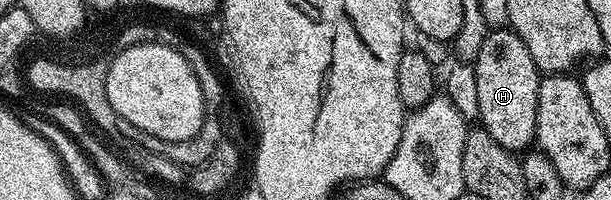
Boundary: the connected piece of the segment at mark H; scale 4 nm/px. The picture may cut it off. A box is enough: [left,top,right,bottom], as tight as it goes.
[472,27,540,150]

